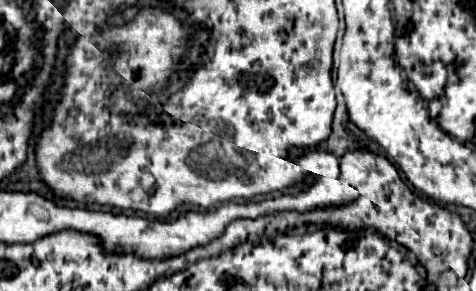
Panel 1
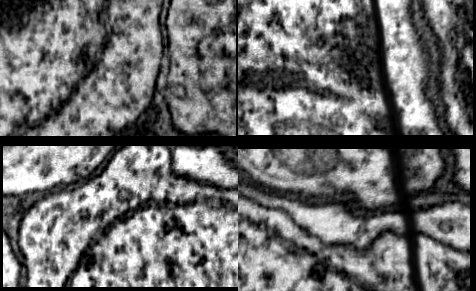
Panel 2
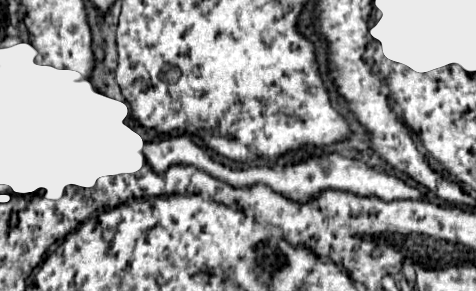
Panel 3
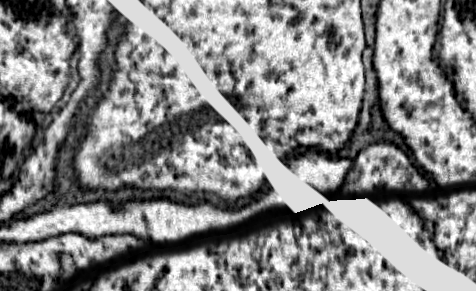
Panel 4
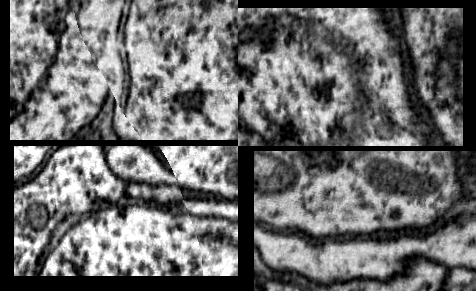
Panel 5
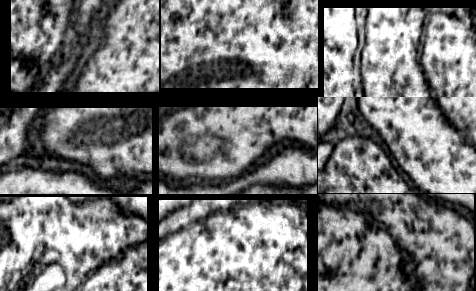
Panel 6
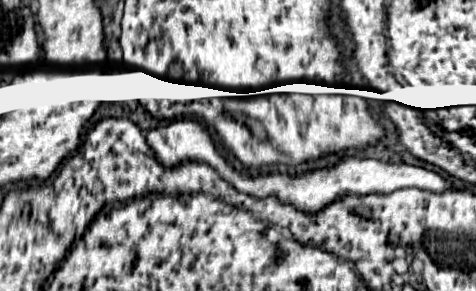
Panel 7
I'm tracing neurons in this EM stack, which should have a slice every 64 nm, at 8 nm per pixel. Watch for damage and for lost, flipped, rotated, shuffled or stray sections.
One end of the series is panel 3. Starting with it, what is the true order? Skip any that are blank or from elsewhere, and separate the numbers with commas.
3, 7, 4, 6, 2, 1, 5

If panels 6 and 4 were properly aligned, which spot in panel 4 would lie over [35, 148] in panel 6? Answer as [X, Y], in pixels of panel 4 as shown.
[42, 192]

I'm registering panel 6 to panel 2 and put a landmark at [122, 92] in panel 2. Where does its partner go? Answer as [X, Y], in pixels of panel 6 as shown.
[386, 106]

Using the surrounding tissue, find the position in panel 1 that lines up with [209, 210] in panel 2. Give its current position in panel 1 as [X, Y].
[314, 227]

